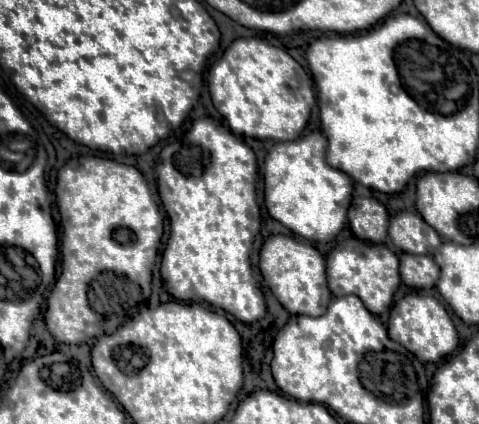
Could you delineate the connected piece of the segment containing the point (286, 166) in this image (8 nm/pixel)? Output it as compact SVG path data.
M310 132L296 140L274 144L264 166L264 200L270 216L302 238L314 242L330 242L346 224L354 184L348 174L328 166L324 154L324 134Z

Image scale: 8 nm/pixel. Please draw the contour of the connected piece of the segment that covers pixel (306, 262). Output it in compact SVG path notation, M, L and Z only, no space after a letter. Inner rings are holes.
M270 236L260 250L260 272L278 298L278 302L292 314L322 316L332 298L326 284L325 257L310 244L304 244L292 236Z

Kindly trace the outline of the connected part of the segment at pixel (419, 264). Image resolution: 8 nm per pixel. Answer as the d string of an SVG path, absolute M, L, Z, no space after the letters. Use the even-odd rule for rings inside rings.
M400 254L400 274L404 284L412 288L434 288L440 278L440 268L432 256Z

